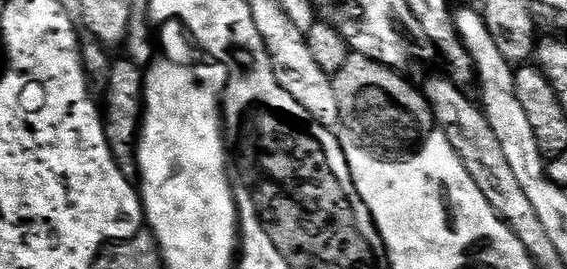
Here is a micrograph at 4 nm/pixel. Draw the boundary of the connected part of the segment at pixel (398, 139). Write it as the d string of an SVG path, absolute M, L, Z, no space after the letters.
M351 53L350 59L332 77L336 92L336 108L340 108L341 125L357 136L359 143L365 144L371 151L386 156L406 156L417 151L426 138L435 133L434 113L428 104L425 93L418 90L406 79L405 73L393 70L363 54Z

